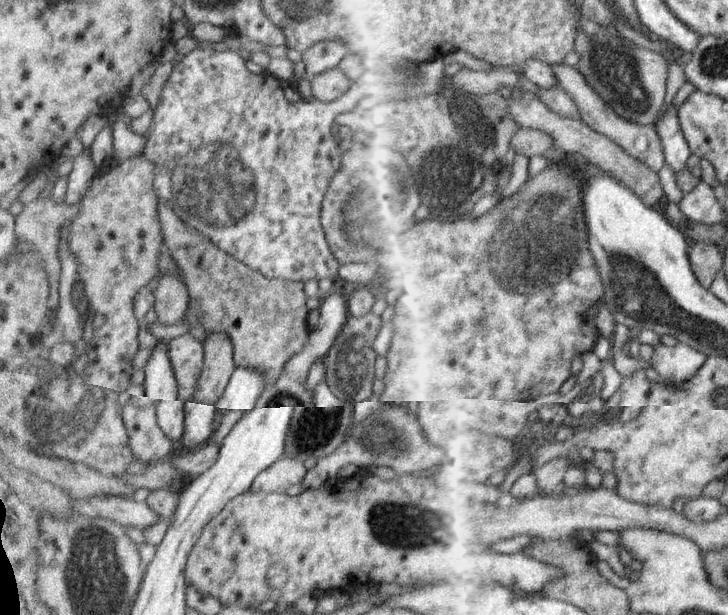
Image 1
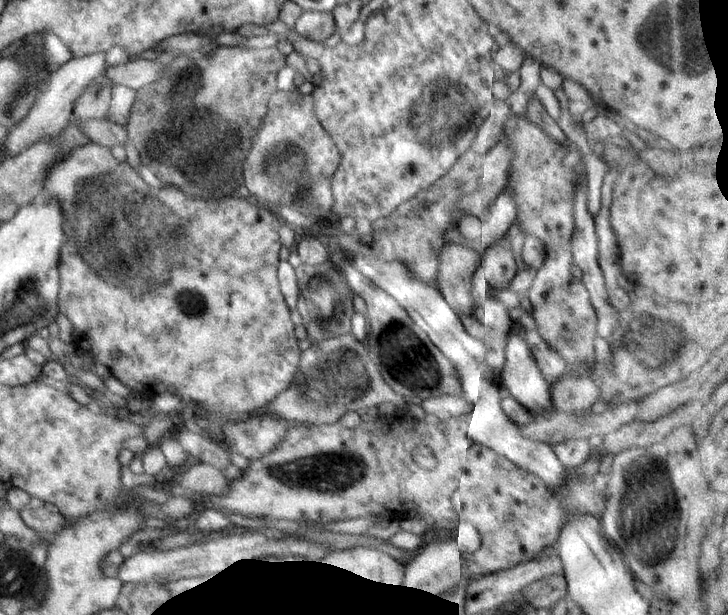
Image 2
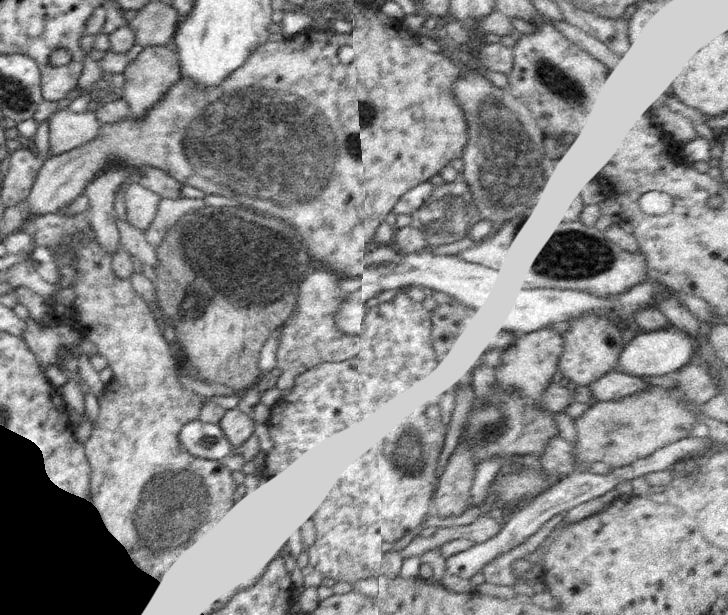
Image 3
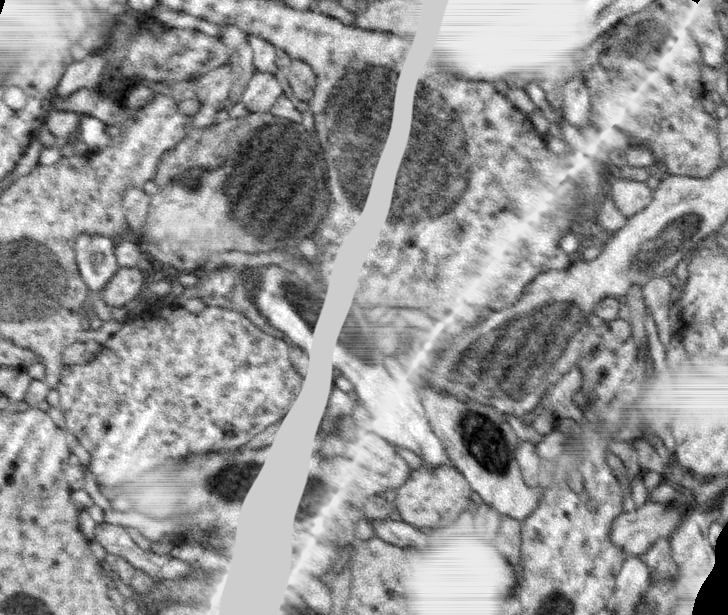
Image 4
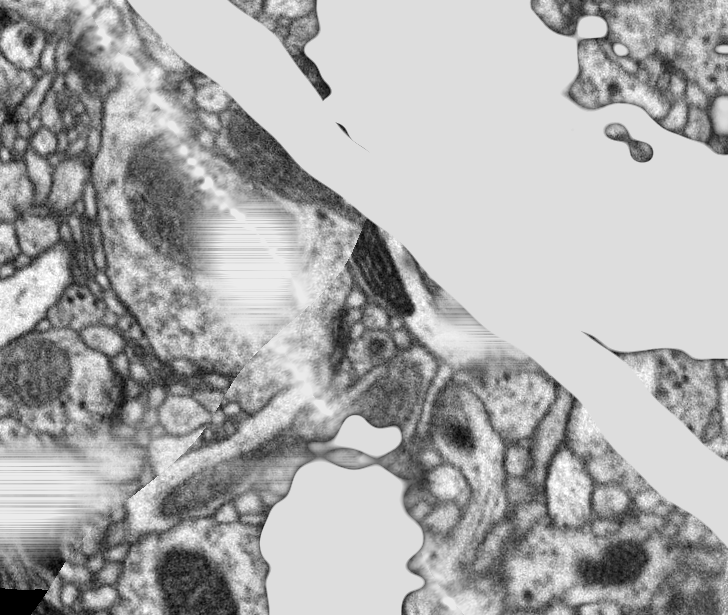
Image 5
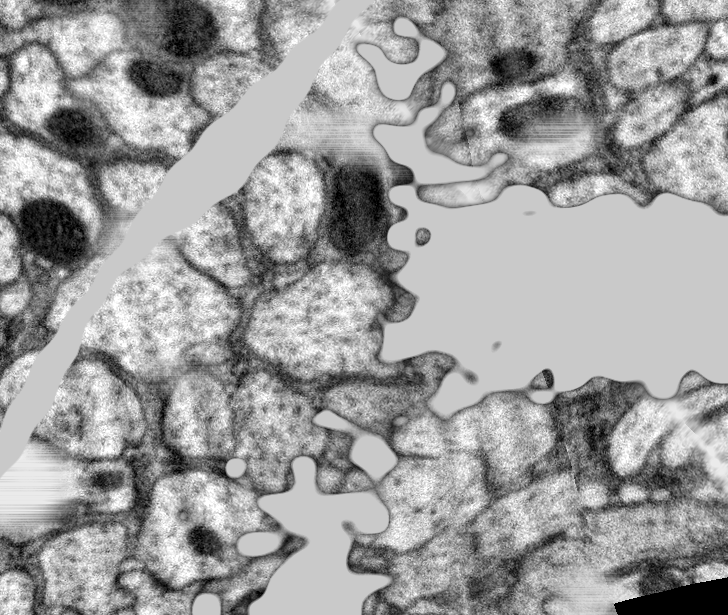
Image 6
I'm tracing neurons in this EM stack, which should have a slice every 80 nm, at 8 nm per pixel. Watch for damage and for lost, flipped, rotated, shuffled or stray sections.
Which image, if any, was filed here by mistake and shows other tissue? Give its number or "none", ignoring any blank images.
6

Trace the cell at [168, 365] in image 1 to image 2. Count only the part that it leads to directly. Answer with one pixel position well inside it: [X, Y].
[518, 376]

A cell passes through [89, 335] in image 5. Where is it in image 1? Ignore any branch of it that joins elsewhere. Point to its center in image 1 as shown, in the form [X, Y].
[679, 364]

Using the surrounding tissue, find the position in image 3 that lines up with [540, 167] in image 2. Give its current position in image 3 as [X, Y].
[484, 501]

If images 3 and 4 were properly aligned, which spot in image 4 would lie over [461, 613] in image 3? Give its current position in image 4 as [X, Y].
[78, 568]

